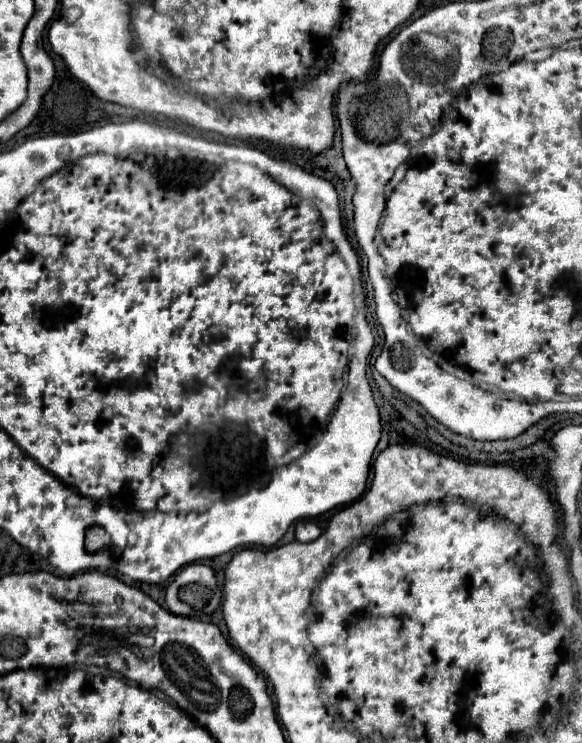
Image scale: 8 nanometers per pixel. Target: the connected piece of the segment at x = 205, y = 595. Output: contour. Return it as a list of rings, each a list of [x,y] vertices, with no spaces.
[[[206,564],[184,566],[166,590],[166,606],[172,614],[198,618],[220,606],[220,588],[214,570]]]

